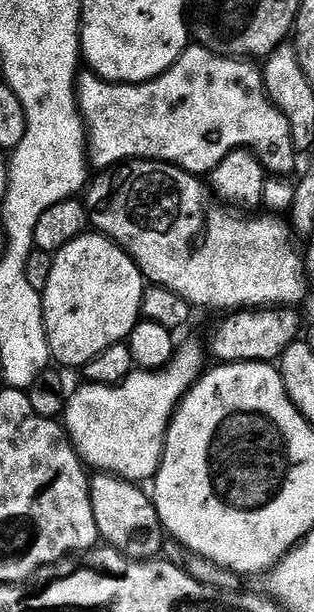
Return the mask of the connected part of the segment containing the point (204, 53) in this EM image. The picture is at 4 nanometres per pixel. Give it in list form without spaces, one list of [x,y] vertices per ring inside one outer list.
[[[198,44],[188,45],[183,54],[165,73],[148,82],[116,84],[105,82],[91,72],[77,78],[79,109],[89,131],[93,162],[99,168],[111,168],[124,160],[169,162],[196,176],[210,175],[225,156],[234,150],[250,150],[271,176],[291,176],[297,151],[289,120],[268,100],[263,89],[263,71],[254,61],[225,58]]]

